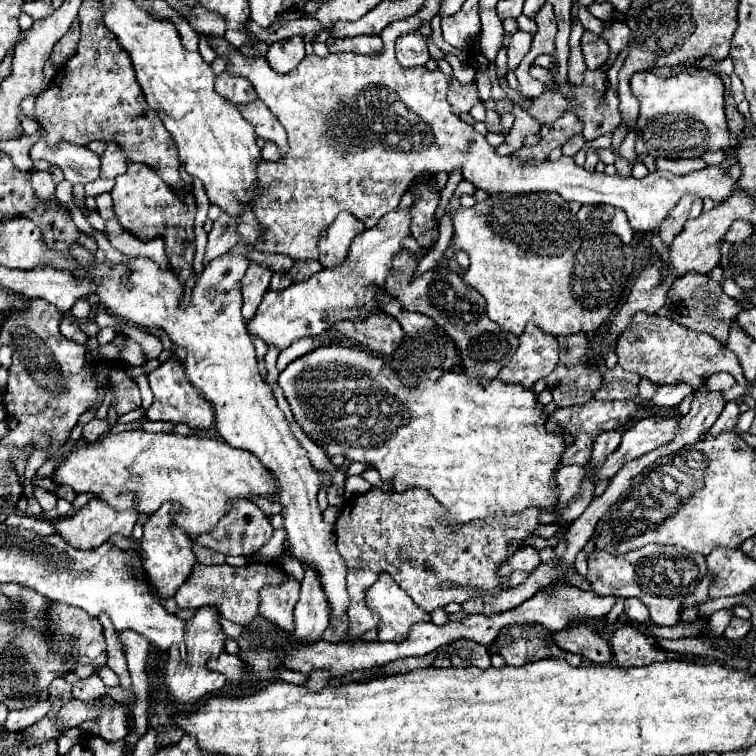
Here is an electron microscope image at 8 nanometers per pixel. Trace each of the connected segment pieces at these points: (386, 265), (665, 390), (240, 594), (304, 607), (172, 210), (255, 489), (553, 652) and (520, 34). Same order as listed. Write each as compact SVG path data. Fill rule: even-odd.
M395 209L379 219L379 223L371 229L365 229L355 237L351 243L351 251L347 259L333 269L323 269L315 275L311 275L307 281L295 281L283 291L267 291L263 295L263 301L251 321L247 321L247 331L251 337L263 339L267 345L275 345L277 349L289 347L295 339L301 337L315 337L321 335L325 329L331 329L339 321L357 321L363 319L367 313L377 313L381 309L383 293L385 293L385 279L393 269L393 259L403 251L403 239L411 235L411 209Z
M683 383L663 385L663 387L657 387L655 397L651 399L651 403L657 405L657 407L663 407L663 409L677 407L689 393L693 393L693 389L689 385L683 385Z
M247 563L245 567L231 567L231 565L195 565L187 581L175 593L175 601L181 609L199 609L199 607L215 607L225 619L249 625L259 615L259 593L267 585L281 585L287 581L289 575L275 563Z
M307 565L303 567L305 579L301 581L301 599L295 605L293 635L303 643L317 643L329 625L329 607L317 573Z
M129 161L127 171L115 179L111 197L113 197L115 219L123 225L123 229L129 229L129 233L139 237L141 241L151 241L161 237L165 241L165 253L171 269L181 273L193 273L191 267L195 255L193 225L195 225L197 205L191 193L181 195L179 191L165 185L159 173L153 171L149 165Z
M109 431L97 441L85 441L79 445L61 465L53 471L51 479L57 485L69 485L77 493L93 493L105 499L115 509L133 509L133 497L125 493L137 495L137 511L139 513L155 513L163 503L175 501L181 505L181 511L175 513L175 525L187 527L189 533L201 535L209 533L217 521L227 513L231 507L231 499L235 497L249 497L249 495L265 495L271 497L275 491L275 481L271 479L271 473L255 459L251 453L243 449L235 449L227 445L225 441L215 439L187 439L177 433L147 433L147 431L125 431L125 433L113 433Z
M535 623L527 625L509 625L501 629L499 637L495 639L495 647L499 655L505 659L505 665L525 665L539 659L549 657L563 657L569 665L581 665L581 657L575 653L567 653L553 643L553 633Z
M517 29L511 35L511 43L507 45L507 57L509 57L509 63L507 65L509 65L509 71L515 69L521 63L521 59L529 53L531 39L533 39L533 35L527 33L527 31L521 31L521 29Z

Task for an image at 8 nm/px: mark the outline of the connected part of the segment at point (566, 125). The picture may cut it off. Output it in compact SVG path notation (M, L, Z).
M563 113L563 117L559 117L557 121L553 121L551 125L541 125L541 143L535 147L521 147L519 151L515 151L513 157L519 159L547 159L547 155L555 149L561 147L563 143L567 143L571 137L582 133L583 125L579 121L579 117L571 115L571 113Z

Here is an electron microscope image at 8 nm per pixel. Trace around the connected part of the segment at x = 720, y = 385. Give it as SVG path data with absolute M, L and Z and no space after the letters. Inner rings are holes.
M713 373L713 375L709 375L709 377L705 379L705 385L707 385L707 389L725 391L729 389L731 385L735 385L735 379L733 379L733 375L729 375L729 373Z

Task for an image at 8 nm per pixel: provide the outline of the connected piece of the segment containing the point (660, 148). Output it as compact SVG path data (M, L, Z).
M701 69L695 75L675 75L675 77L657 77L649 73L635 73L631 77L631 91L639 99L639 119L635 125L637 143L635 153L637 155L651 155L651 157L667 157L667 159L679 159L681 155L693 155L699 157L705 151L721 151L729 147L729 131L727 121L723 113L723 83L717 75L709 73L707 69Z

